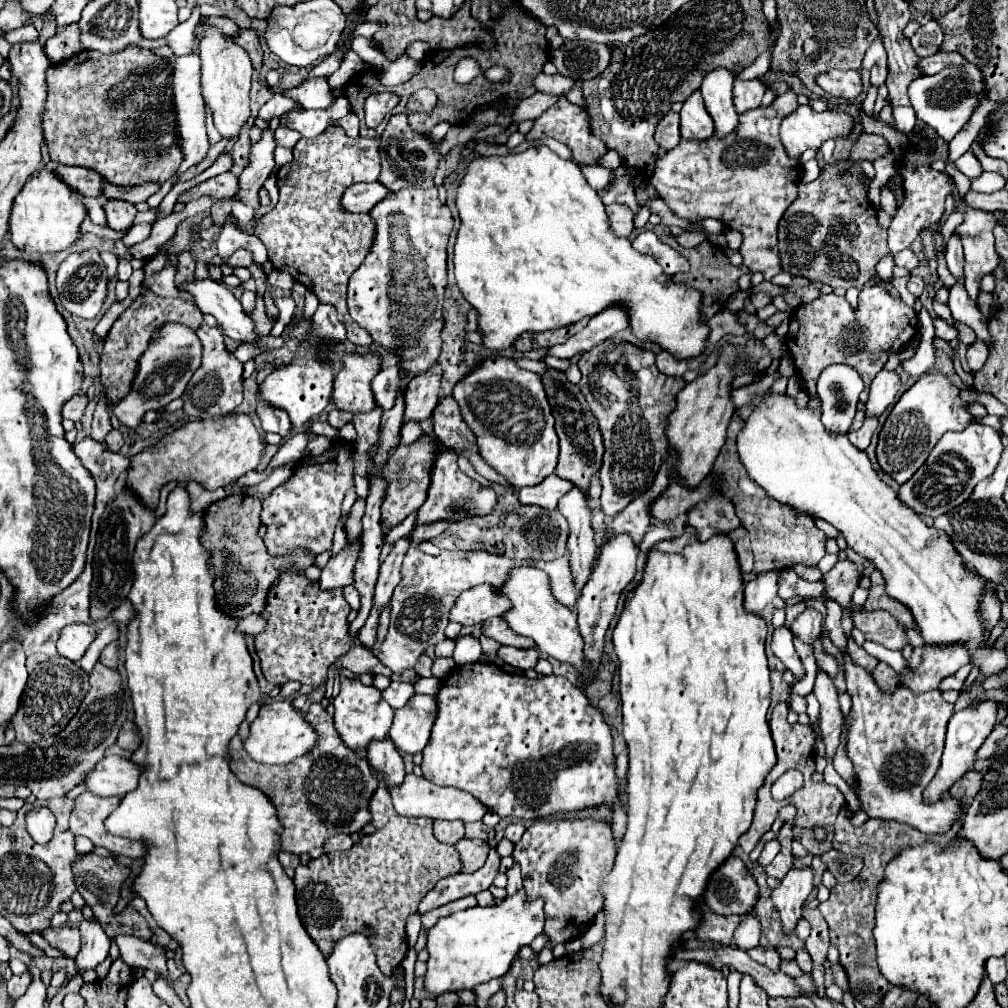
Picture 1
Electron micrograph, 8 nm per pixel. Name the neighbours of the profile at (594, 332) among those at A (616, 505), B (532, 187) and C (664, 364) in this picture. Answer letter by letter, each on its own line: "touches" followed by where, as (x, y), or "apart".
A: touches (599, 343)
B: touches (611, 305)
C: apart

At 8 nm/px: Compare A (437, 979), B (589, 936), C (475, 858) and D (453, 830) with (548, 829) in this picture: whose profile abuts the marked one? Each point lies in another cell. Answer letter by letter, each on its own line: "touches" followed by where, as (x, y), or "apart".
A: touches (542, 908)
B: touches (592, 921)
C: apart
D: apart

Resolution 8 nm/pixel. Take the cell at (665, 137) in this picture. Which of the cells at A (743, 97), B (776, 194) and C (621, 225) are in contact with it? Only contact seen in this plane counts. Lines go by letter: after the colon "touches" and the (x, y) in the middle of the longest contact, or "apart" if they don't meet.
A: apart
B: touches (675, 146)
C: apart

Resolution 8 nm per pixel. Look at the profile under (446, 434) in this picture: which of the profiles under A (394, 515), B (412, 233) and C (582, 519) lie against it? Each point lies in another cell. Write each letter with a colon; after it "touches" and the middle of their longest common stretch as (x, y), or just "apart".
A: touches (437, 438)
B: touches (434, 408)
C: apart

